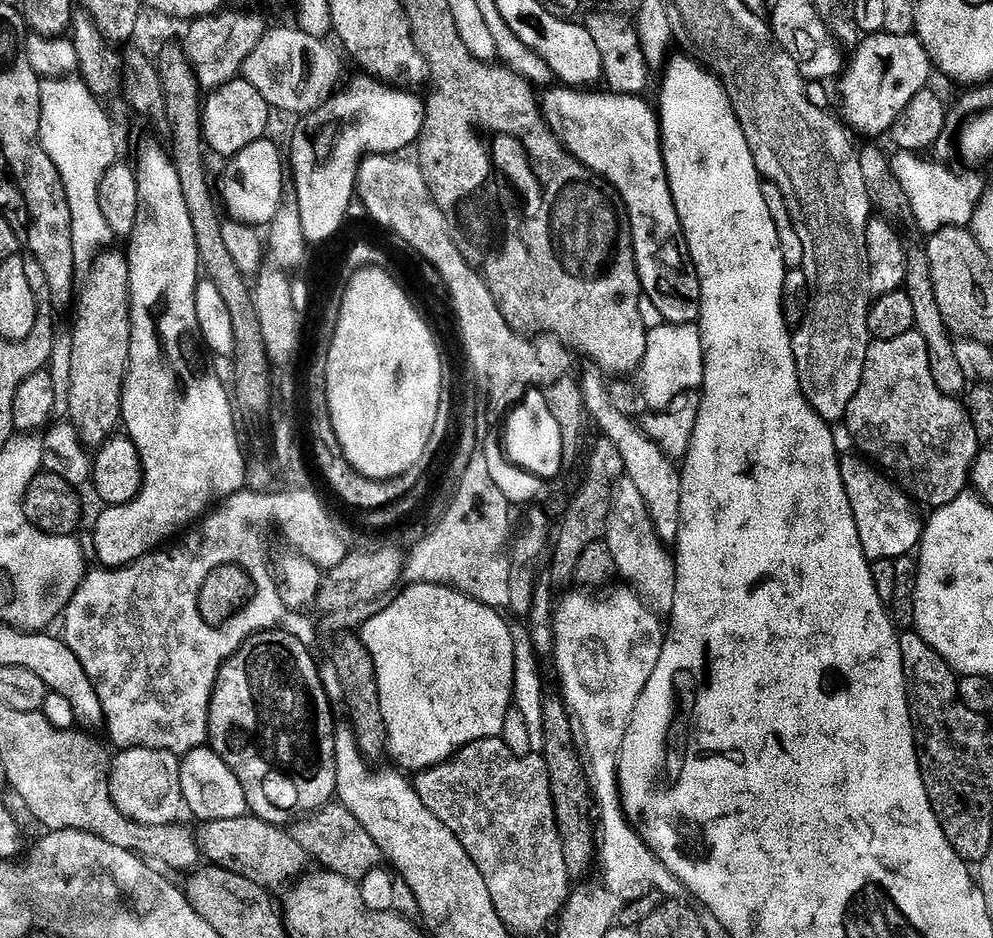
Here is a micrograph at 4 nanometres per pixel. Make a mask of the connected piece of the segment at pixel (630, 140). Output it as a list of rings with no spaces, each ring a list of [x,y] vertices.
[[[557,87],[550,89],[542,98],[548,125],[558,131],[565,148],[575,160],[613,184],[628,210],[637,267],[658,268],[661,273],[668,264],[660,259],[660,248],[676,248],[679,244],[681,247],[685,238],[680,215],[676,212],[675,198],[668,185],[657,109],[653,105],[651,108],[644,101],[646,99],[639,95],[623,96],[607,91]]]

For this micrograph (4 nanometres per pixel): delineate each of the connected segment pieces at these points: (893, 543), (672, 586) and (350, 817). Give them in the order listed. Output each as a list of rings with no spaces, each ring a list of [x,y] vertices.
[[[855,455],[845,459],[844,473],[848,478],[848,488],[852,492],[856,517],[860,520],[868,553],[877,566],[896,564],[903,556],[918,551],[928,536],[928,528],[920,517],[921,509],[883,471],[873,467],[863,455]]]
[[[629,478],[616,480],[611,499],[611,512],[603,534],[608,553],[616,559],[616,567],[624,572],[635,587],[642,586],[645,599],[656,610],[671,609],[676,591],[676,562],[673,553],[660,540],[642,494]]]
[[[329,803],[307,818],[309,820],[302,821],[294,828],[295,838],[305,846],[315,861],[321,860],[329,868],[329,873],[360,882],[372,870],[381,867],[382,853],[378,842],[343,804]]]

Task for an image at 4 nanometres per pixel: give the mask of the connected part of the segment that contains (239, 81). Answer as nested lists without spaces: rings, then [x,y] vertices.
[[[238,76],[215,89],[209,96],[203,105],[202,117],[203,141],[209,149],[232,158],[267,133],[265,130],[272,114],[270,105],[249,80]]]

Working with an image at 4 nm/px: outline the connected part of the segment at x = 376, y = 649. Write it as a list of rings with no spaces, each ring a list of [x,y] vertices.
[[[412,582],[409,588],[401,594],[397,600],[387,601],[383,605],[380,613],[376,613],[358,629],[360,636],[359,643],[368,651],[372,658],[372,667],[374,669],[374,679],[377,686],[377,694],[380,696],[380,706],[382,718],[388,731],[387,751],[404,764],[409,764],[412,770],[423,770],[431,768],[434,764],[440,764],[447,760],[457,750],[464,747],[465,744],[490,738],[491,736],[500,736],[503,728],[508,724],[508,711],[511,713],[514,708],[514,689],[516,686],[516,670],[518,660],[512,657],[512,632],[508,629],[508,624],[503,620],[501,613],[494,608],[488,608],[486,605],[478,603],[469,596],[457,591],[447,584],[423,584]]]

